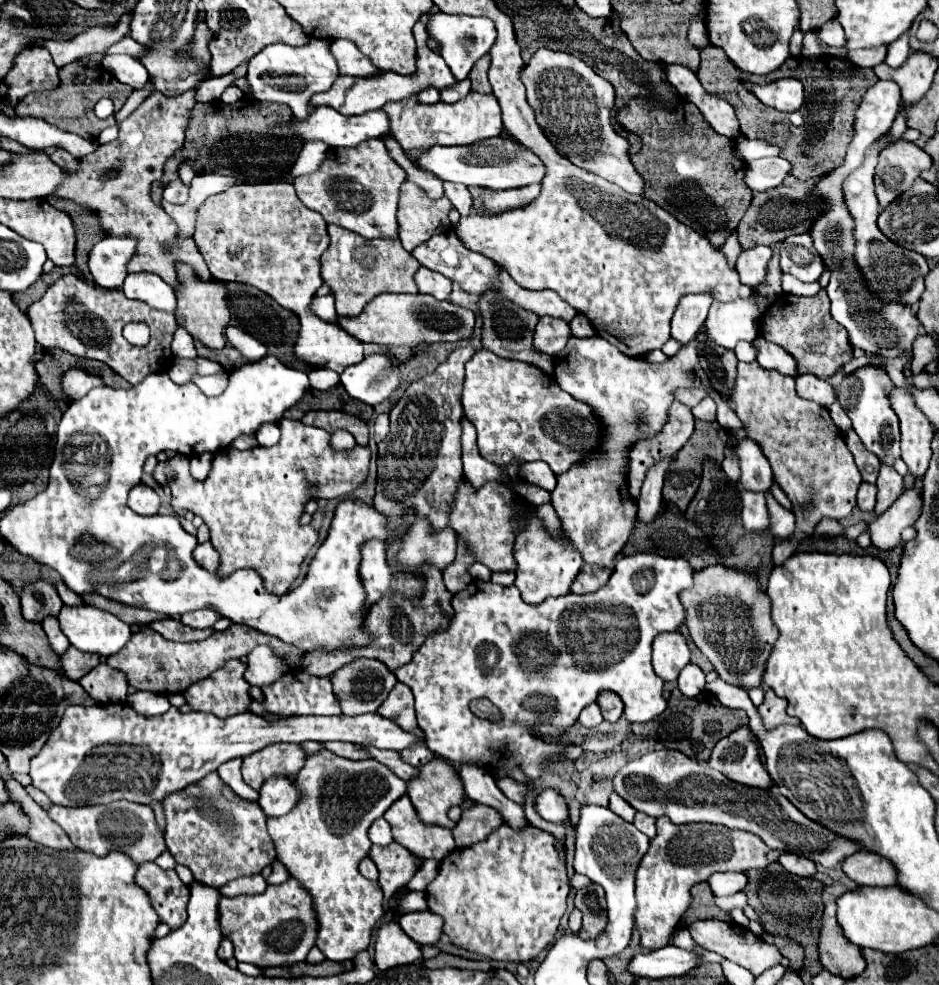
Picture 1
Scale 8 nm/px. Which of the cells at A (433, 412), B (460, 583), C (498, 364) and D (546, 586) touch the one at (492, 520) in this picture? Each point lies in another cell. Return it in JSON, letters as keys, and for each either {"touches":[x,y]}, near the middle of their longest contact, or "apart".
{"A":{"touches":[451,501]},"B":{"touches":[466,549]},"C":{"touches":[512,459]},"D":{"touches":[516,540]}}

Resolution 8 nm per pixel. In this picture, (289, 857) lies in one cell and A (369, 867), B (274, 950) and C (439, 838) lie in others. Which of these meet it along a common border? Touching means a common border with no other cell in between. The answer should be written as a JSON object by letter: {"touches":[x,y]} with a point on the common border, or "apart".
{"A":{"touches":[361,873]},"B":{"touches":[311,905]},"C":{"touches":[392,803]}}

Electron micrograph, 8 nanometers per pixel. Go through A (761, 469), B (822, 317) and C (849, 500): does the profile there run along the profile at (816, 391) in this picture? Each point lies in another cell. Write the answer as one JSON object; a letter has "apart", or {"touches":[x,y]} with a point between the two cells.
{"A":"apart","B":{"touches":[814,375]},"C":{"touches":[805,398]}}

